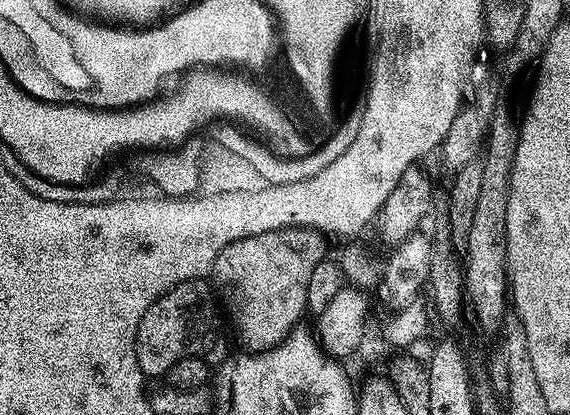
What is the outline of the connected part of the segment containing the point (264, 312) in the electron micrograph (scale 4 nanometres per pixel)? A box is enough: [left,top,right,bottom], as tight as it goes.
[211,228,327,352]

